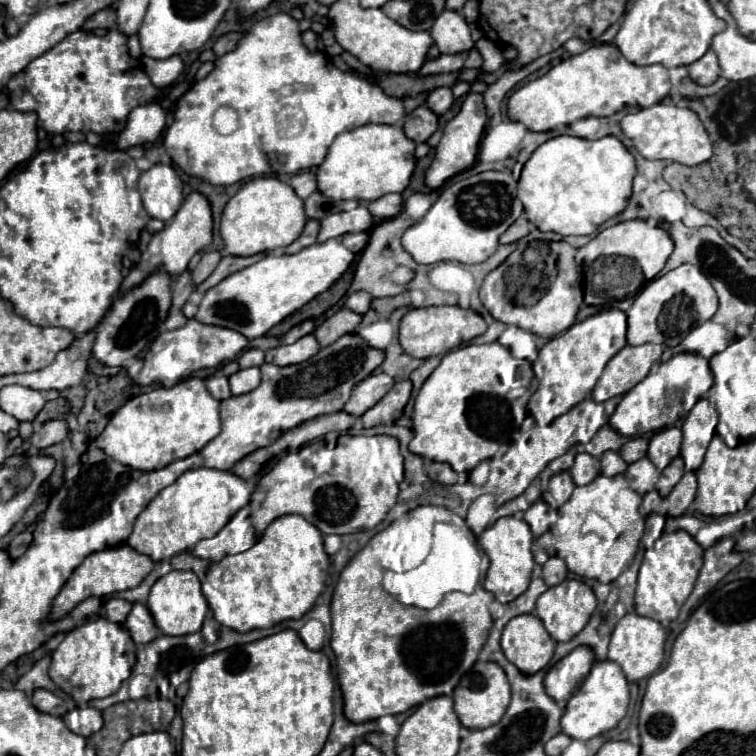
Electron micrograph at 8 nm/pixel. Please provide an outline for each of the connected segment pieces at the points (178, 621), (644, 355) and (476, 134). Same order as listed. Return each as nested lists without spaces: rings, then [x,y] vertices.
[[[171,570],[167,576],[159,578],[149,592],[147,608],[155,618],[157,628],[167,636],[183,636],[183,634],[199,632],[205,614],[209,610],[207,600],[201,592],[199,578],[193,572],[185,572],[185,570]]]
[[[641,344],[641,346],[625,346],[619,350],[605,366],[597,386],[593,388],[593,400],[605,402],[613,396],[629,392],[637,382],[641,382],[653,362],[657,362],[663,354],[663,346],[659,344]]]
[[[471,92],[465,96],[463,100],[463,106],[459,110],[459,114],[447,122],[445,130],[443,130],[443,138],[441,142],[437,144],[437,152],[435,152],[435,158],[427,170],[427,176],[425,176],[425,184],[431,188],[431,190],[437,190],[443,186],[445,180],[449,180],[451,176],[471,168],[475,164],[475,158],[477,158],[477,148],[479,148],[479,142],[481,142],[481,136],[483,136],[483,130],[485,130],[485,124],[487,124],[487,114],[485,114],[485,102],[483,102],[483,94],[477,94],[477,92]]]

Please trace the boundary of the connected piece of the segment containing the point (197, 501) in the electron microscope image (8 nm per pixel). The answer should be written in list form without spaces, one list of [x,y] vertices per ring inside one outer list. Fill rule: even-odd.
[[[195,468],[181,474],[171,486],[161,490],[157,498],[139,514],[127,540],[131,548],[151,556],[155,562],[169,560],[179,552],[193,548],[203,538],[213,538],[229,518],[241,510],[251,498],[243,478],[233,472],[215,468]]]

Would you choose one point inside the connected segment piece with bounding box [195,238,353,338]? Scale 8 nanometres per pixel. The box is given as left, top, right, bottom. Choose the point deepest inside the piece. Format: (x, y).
(251, 301)

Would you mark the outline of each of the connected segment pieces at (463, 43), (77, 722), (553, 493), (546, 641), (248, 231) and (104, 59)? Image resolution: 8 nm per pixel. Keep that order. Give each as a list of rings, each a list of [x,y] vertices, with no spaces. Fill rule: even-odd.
[[[443,10],[431,28],[431,36],[441,50],[441,54],[459,54],[471,50],[475,44],[471,40],[469,24],[461,12]]]
[[[75,708],[63,716],[65,724],[81,736],[91,736],[93,732],[99,732],[103,726],[101,712],[95,708]]]
[[[559,472],[549,480],[549,488],[547,492],[543,492],[543,500],[551,506],[551,508],[559,508],[561,504],[565,504],[569,500],[569,496],[573,494],[575,482],[571,478],[569,472]]]
[[[533,614],[511,618],[501,636],[501,648],[507,660],[525,674],[543,670],[553,656],[555,644],[557,642],[547,634],[543,622]]]
[[[307,170],[295,174],[289,184],[277,178],[253,178],[245,182],[243,188],[227,202],[221,218],[221,236],[225,240],[227,254],[253,256],[259,252],[271,252],[277,248],[285,248],[295,242],[295,238],[299,238],[307,222],[303,200],[317,190],[317,178],[313,172]],[[289,184],[293,186],[293,190]]]
[[[117,28],[109,30],[103,36],[77,30],[69,34],[65,40],[61,40],[57,46],[53,46],[43,56],[35,58],[23,72],[15,74],[9,84],[9,100],[11,108],[21,112],[37,112],[39,126],[51,134],[65,134],[65,132],[95,132],[95,134],[107,134],[107,132],[123,132],[127,118],[133,108],[149,104],[149,102],[161,102],[159,94],[161,88],[153,86],[149,76],[141,68],[141,60],[133,58],[127,48],[127,36],[119,32]]]

